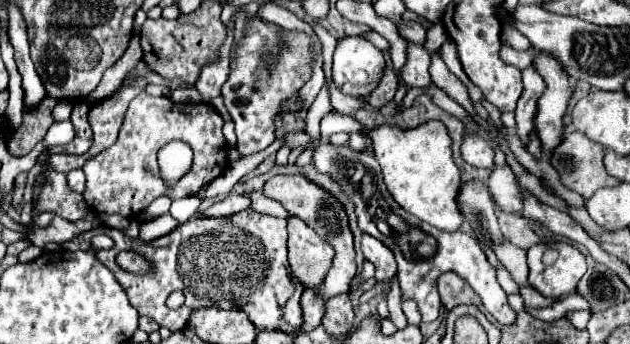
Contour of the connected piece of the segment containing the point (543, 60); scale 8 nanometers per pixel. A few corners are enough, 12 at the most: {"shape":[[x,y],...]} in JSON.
{"shape":[[553,57],[533,63],[547,83],[535,127],[543,151],[563,137],[571,81]]}

